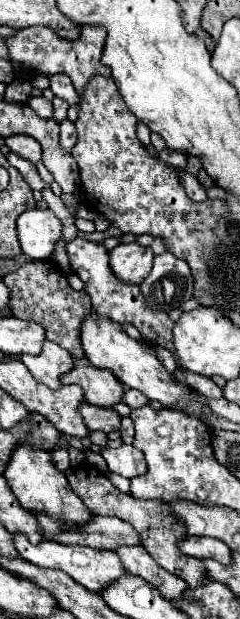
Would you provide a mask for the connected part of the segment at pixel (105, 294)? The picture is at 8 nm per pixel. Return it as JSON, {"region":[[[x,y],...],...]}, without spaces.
{"region":[[[74,238],[74,240],[68,242],[68,256],[70,256],[74,272],[86,284],[84,290],[92,298],[92,308],[94,308],[96,314],[100,314],[104,318],[110,318],[112,322],[118,322],[118,324],[130,322],[130,324],[134,324],[140,330],[140,334],[150,344],[166,346],[168,350],[172,350],[172,328],[174,328],[174,322],[164,312],[152,312],[144,304],[144,296],[142,296],[138,286],[122,284],[122,282],[114,280],[114,274],[110,272],[110,264],[108,264],[108,250],[102,244],[94,244],[94,242],[88,242],[84,238]]]}

